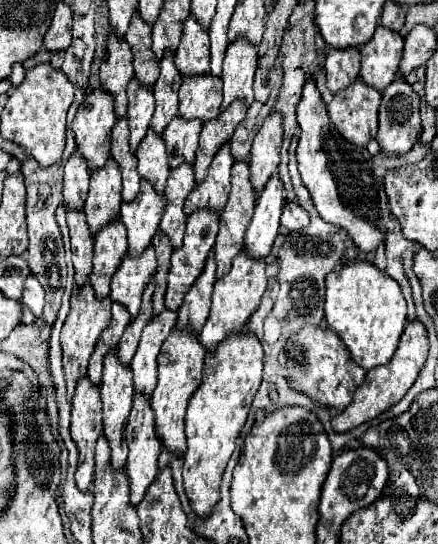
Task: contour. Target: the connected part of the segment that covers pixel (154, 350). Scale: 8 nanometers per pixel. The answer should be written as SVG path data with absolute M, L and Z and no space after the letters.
M164 310L160 318L150 318L148 326L144 326L144 334L140 338L138 350L130 362L134 372L134 388L136 392L144 392L146 396L152 394L156 386L156 358L160 354L160 346L170 334L172 326L176 324L176 312Z

